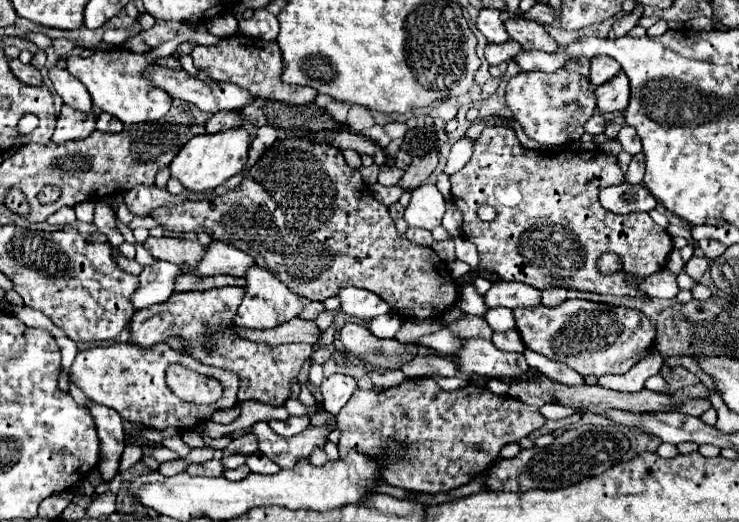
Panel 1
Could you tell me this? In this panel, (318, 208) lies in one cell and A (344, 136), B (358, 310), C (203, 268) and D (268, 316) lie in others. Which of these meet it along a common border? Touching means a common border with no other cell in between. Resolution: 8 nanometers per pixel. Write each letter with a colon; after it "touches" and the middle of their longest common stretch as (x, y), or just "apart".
A: touches (336, 146)
B: touches (367, 290)
C: touches (237, 248)
D: touches (278, 279)

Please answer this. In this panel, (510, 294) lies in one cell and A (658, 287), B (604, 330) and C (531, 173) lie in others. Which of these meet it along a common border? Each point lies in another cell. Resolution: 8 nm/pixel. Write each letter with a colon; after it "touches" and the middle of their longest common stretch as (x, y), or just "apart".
A: apart
B: touches (527, 306)
C: touches (520, 282)

